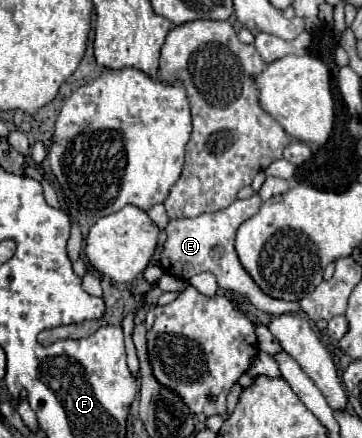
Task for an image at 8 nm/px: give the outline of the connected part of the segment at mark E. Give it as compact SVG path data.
M253 194L251 198L235 200L229 208L219 210L219 212L201 214L197 218L171 220L169 226L165 228L167 240L163 244L163 254L161 254L161 260L159 260L163 272L167 272L171 276L177 276L177 278L183 278L183 280L189 280L195 274L211 270L215 274L217 282L219 282L219 288L247 296L249 302L255 308L259 308L267 314L279 316L279 314L285 314L285 312L301 312L299 302L285 302L285 300L275 300L275 298L267 296L253 282L253 278L245 272L245 268L241 266L241 262L237 258L237 252L235 252L235 246L233 246L235 232L245 220L249 220L253 214L257 214L259 208L261 208L261 198L257 194Z

